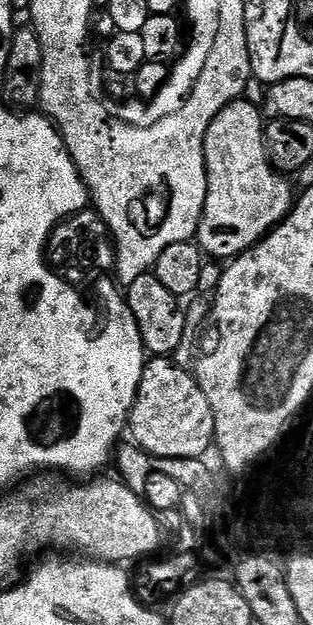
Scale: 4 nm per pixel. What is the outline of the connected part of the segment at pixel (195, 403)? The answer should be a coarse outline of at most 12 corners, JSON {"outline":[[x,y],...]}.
{"outline":[[145,362],[126,431],[160,459],[207,456],[216,436],[195,374]]}

